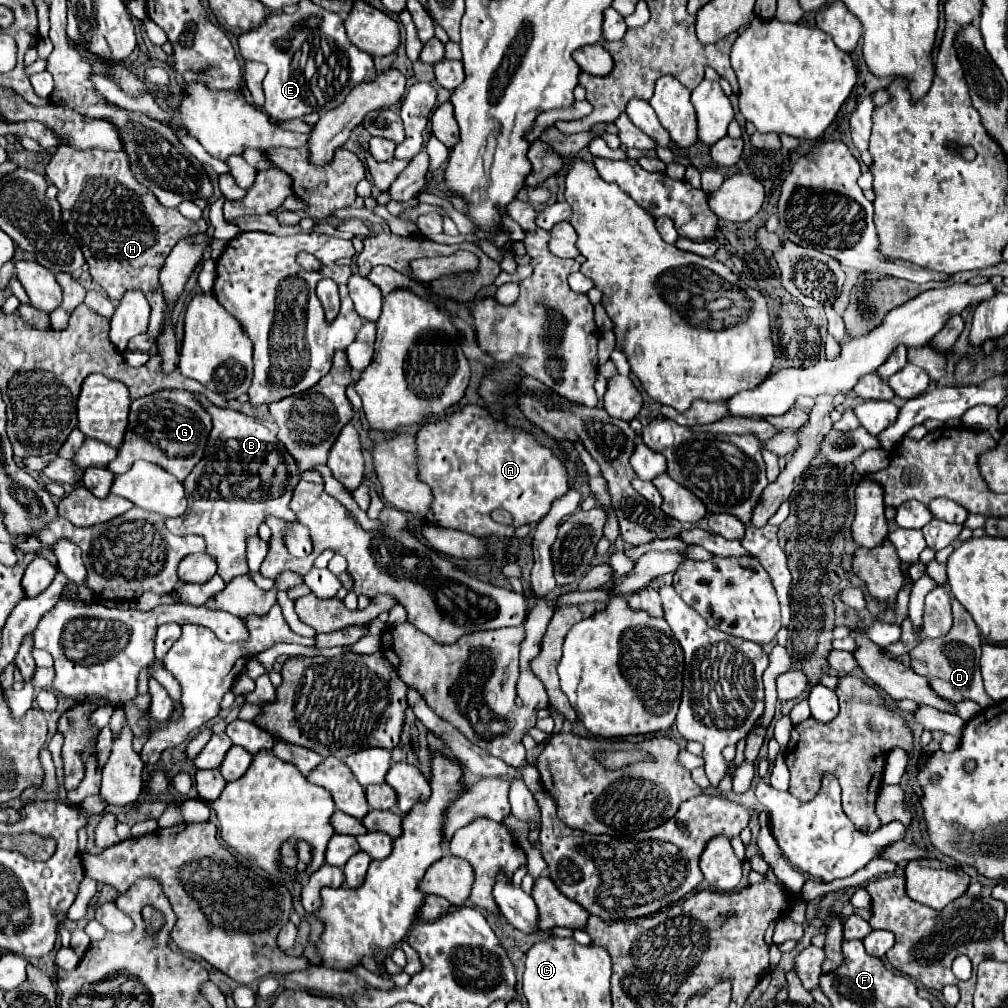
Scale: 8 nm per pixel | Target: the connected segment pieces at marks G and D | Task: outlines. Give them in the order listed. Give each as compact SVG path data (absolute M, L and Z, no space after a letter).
M162 390L162 394L138 398L130 406L130 422L124 434L124 442L118 448L118 456L108 464L108 470L122 474L130 470L136 460L148 460L184 482L184 478L192 472L204 454L210 426L210 414L202 410L200 402L188 390Z
M958 602L956 604L956 622L950 628L950 634L944 634L934 640L922 640L912 652L912 670L920 676L928 678L930 686L942 694L942 698L950 702L962 702L962 700L974 700L980 704L980 708L994 706L994 700L986 694L982 686L980 676L980 648L982 648L982 636L978 634L978 626L974 626L974 620Z

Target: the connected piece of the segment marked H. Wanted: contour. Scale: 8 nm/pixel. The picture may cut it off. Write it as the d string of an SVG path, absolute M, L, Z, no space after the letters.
M60 146L56 154L52 156L50 164L46 166L46 178L60 190L58 202L62 206L62 222L66 226L66 232L72 238L76 238L76 242L82 246L92 280L98 282L102 290L108 294L108 298L112 300L120 300L126 290L144 292L152 308L147 333L156 340L162 334L162 326L164 326L166 312L168 312L158 274L164 266L166 256L182 238L206 232L208 228L206 220L204 224L194 224L188 218L184 218L176 208L162 206L148 188L144 188L142 184L134 180L124 152L108 152L108 150L98 150L98 148L96 150L74 150L70 146Z

